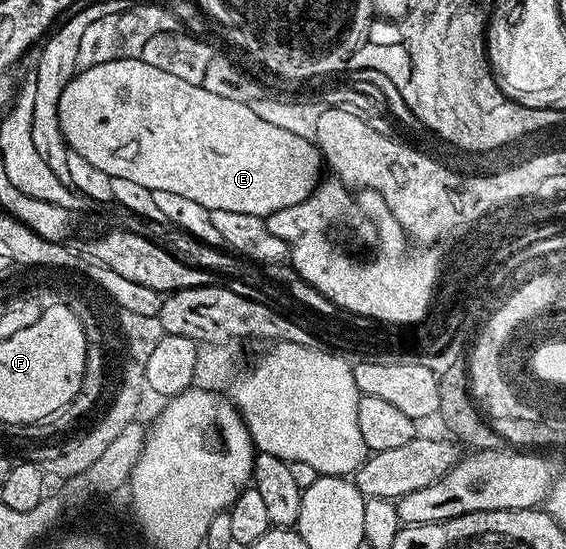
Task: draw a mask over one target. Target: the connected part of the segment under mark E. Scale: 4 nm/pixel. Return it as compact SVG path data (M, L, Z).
M133 57L132 59L116 59L112 63L100 63L96 67L84 70L75 75L68 83L61 95L60 101L60 117L62 133L66 138L66 142L69 148L75 153L79 153L85 157L94 167L100 167L100 171L104 171L108 176L120 179L128 179L131 183L140 183L143 187L148 187L151 191L173 191L175 195L185 195L187 199L194 200L195 203L200 203L202 207L209 210L219 209L220 211L236 211L241 214L254 215L258 217L267 218L271 213L280 211L284 207L292 207L294 204L300 204L302 202L309 202L314 196L314 188L318 185L318 161L320 165L320 153L316 148L313 140L301 137L298 134L294 134L292 131L284 130L281 127L273 126L272 123L264 123L264 119L260 119L260 115L256 115L256 111L249 104L244 102L234 102L232 99L224 99L220 94L214 94L205 84L193 85L188 83L184 79L176 79L176 75L168 75L168 71L160 71L160 67L152 67L148 63L144 63L141 59Z

